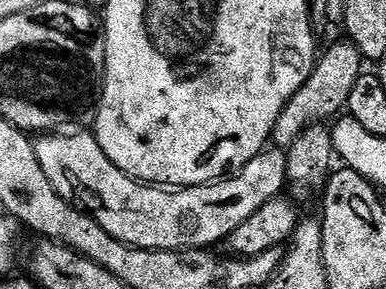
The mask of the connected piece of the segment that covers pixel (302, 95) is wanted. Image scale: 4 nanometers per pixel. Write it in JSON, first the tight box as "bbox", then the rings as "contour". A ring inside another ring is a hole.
{"bbox":[271,41,362,148],"contour":[[[350,41],[336,42],[328,51],[317,57],[315,66],[312,67],[310,76],[302,88],[293,96],[284,110],[278,116],[278,120],[272,129],[271,141],[277,147],[287,148],[292,141],[308,126],[327,123],[327,118],[332,118],[336,113],[343,111],[350,100],[350,92],[354,84],[358,84],[362,73],[362,59],[358,48]]]}

